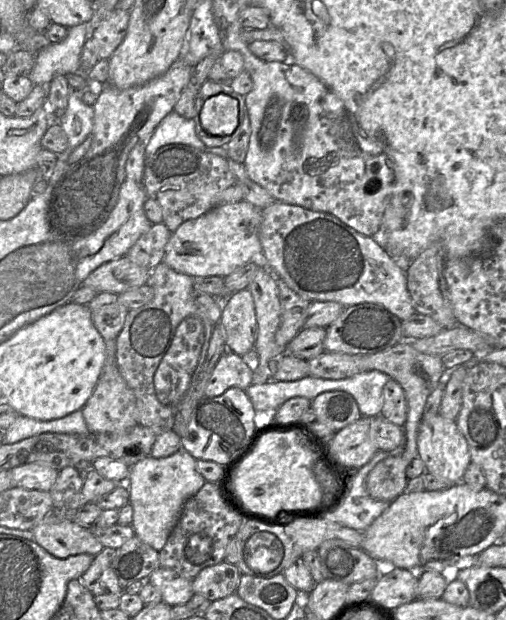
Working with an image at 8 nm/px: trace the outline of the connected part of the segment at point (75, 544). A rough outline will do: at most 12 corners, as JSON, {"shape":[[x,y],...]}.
{"shape":[[47,516],[34,541],[56,558],[96,556],[104,549],[91,532]]}

